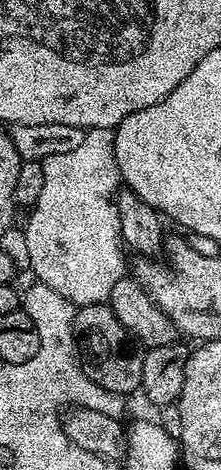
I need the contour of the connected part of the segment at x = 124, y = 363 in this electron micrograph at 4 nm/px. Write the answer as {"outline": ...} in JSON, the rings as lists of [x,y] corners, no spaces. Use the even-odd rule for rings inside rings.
{"outline":[[[100,302],[90,306],[82,306],[73,318],[73,336],[77,340],[77,352],[81,367],[95,380],[95,384],[103,384],[107,392],[115,392],[122,396],[137,394],[143,380],[142,347],[136,338],[131,337],[127,328],[119,324],[119,316],[108,304]]]}

